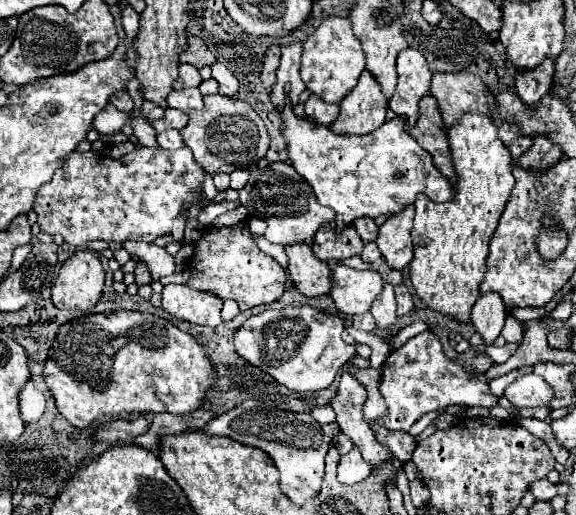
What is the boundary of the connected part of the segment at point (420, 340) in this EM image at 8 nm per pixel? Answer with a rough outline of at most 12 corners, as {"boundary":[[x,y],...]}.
{"boundary":[[430,330],[394,350],[378,386],[420,416],[498,406],[482,378],[446,358]]}

